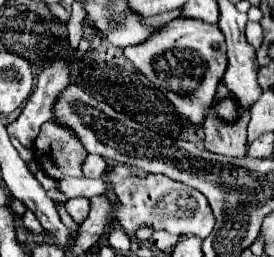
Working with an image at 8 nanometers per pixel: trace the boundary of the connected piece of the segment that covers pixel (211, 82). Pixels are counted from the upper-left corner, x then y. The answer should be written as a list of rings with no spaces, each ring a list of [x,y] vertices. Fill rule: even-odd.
[[[176,17],[168,21],[160,33],[152,33],[152,39],[124,47],[122,51],[140,73],[162,89],[162,93],[186,121],[192,125],[202,125],[204,109],[212,105],[218,81],[224,77],[228,63],[224,35],[218,27],[200,19]]]

